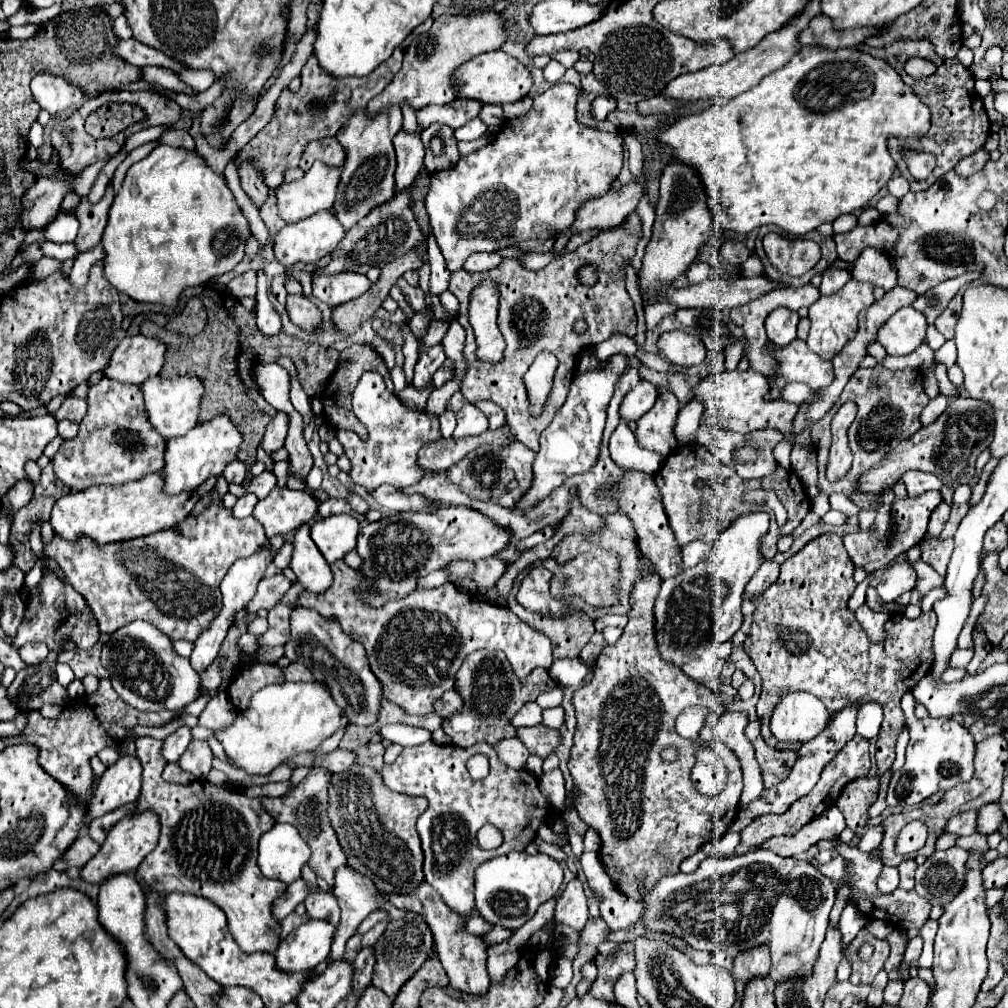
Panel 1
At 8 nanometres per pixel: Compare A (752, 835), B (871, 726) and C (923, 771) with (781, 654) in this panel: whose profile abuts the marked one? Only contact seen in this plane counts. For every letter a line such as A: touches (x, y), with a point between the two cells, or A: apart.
A: touches (846, 784)
B: touches (882, 710)
C: touches (900, 701)

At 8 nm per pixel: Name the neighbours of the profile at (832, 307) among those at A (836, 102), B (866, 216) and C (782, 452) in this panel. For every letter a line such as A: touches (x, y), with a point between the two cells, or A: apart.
A: apart
B: apart
C: apart

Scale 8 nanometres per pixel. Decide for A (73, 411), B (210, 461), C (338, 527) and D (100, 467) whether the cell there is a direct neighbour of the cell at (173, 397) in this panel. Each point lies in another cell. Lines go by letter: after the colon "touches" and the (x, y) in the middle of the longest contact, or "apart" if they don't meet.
A: apart
B: touches (183, 434)
C: apart
D: touches (148, 417)

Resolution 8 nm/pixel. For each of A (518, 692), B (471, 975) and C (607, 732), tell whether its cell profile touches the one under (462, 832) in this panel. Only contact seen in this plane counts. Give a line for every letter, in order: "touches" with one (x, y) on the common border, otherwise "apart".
A: touches (472, 745)
B: touches (443, 900)
C: touches (576, 796)

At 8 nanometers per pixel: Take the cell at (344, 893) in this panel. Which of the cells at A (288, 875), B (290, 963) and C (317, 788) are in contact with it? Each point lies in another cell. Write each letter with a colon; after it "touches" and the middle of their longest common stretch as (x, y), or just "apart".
A: apart
B: touches (331, 943)
C: touches (336, 873)

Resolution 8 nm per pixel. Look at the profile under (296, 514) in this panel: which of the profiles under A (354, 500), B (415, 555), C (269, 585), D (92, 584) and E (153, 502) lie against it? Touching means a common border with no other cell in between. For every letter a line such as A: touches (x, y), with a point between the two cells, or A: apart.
A: apart
B: apart
C: apart
D: touches (260, 523)
E: apart

